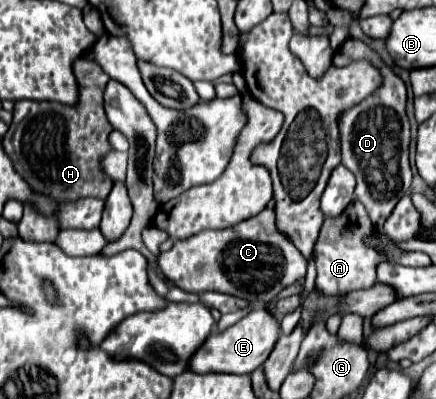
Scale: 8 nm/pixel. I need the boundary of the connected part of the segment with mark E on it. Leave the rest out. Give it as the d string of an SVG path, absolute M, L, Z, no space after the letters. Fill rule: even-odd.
M256 309L256 311L248 313L236 325L232 325L232 327L228 327L224 331L210 333L206 343L202 343L194 351L192 359L188 361L188 369L196 371L200 375L208 373L208 371L250 375L254 369L258 369L268 359L270 351L276 345L276 339L278 339L278 321L266 309Z

